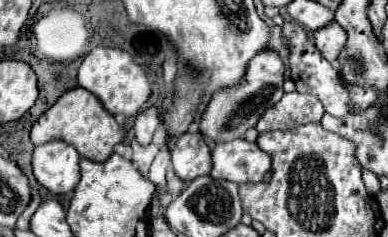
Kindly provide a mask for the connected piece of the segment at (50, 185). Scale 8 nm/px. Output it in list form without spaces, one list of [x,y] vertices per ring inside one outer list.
[[[53,140],[33,150],[33,176],[53,194],[67,194],[79,182],[79,154],[73,146]]]

